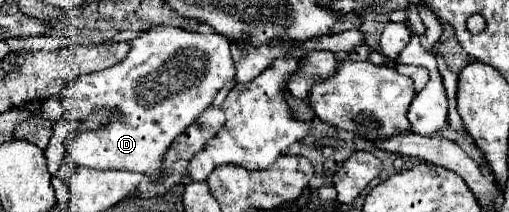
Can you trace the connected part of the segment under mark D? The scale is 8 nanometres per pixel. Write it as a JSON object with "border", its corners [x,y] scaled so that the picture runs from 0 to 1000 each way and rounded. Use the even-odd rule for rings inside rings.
{"border":[[[312,123],[312,142],[293,142],[281,170],[261,189],[261,226],[242,292],[218,311],[210,330],[194,330],[187,349],[167,349],[147,387],[132,396],[116,443],[88,472],[81,538],[112,575],[116,557],[139,557],[159,575],[194,500],[218,500],[226,519],[226,566],[202,613],[171,613],[151,642],[143,679],[139,736],[175,792],[194,802],[257,802],[293,830],[308,830],[316,811],[316,764],[336,689],[336,670],[363,623],[363,604],[395,538],[403,509],[415,500],[422,443],[434,406],[462,358],[462,302],[454,283],[454,217],[450,189],[426,151],[367,151],[336,123]]]}

